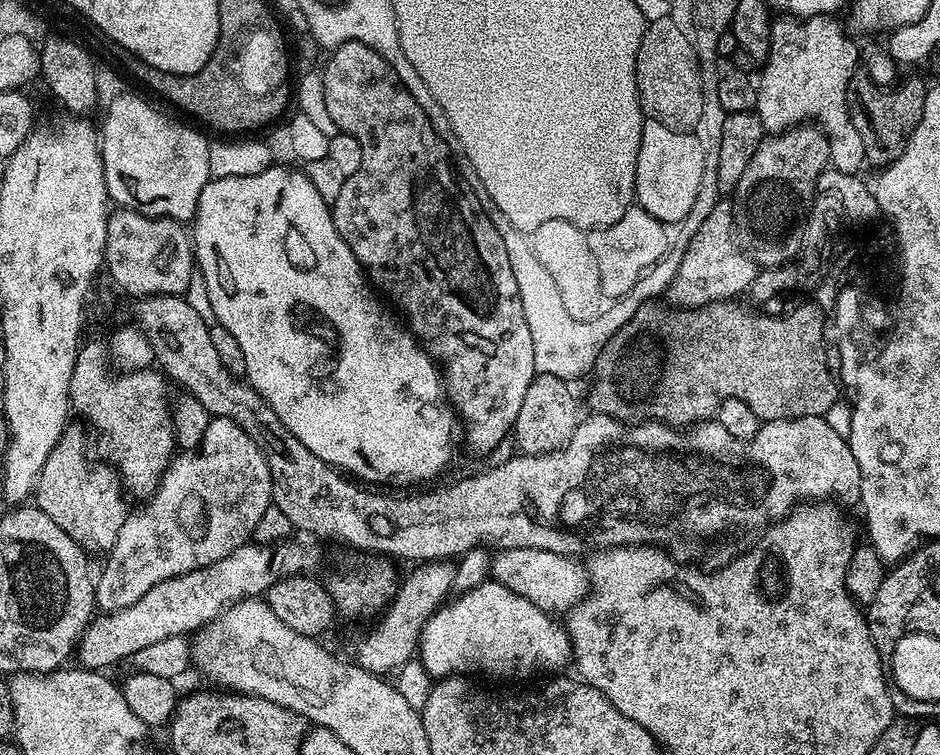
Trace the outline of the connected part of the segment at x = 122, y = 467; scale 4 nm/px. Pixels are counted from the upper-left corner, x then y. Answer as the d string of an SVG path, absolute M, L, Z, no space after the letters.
M81 343L76 353L68 395L71 411L75 415L77 412L81 416L77 417L100 435L107 463L115 468L129 497L150 497L177 451L168 387L163 371L152 366L117 374L110 363L109 349L103 343Z

